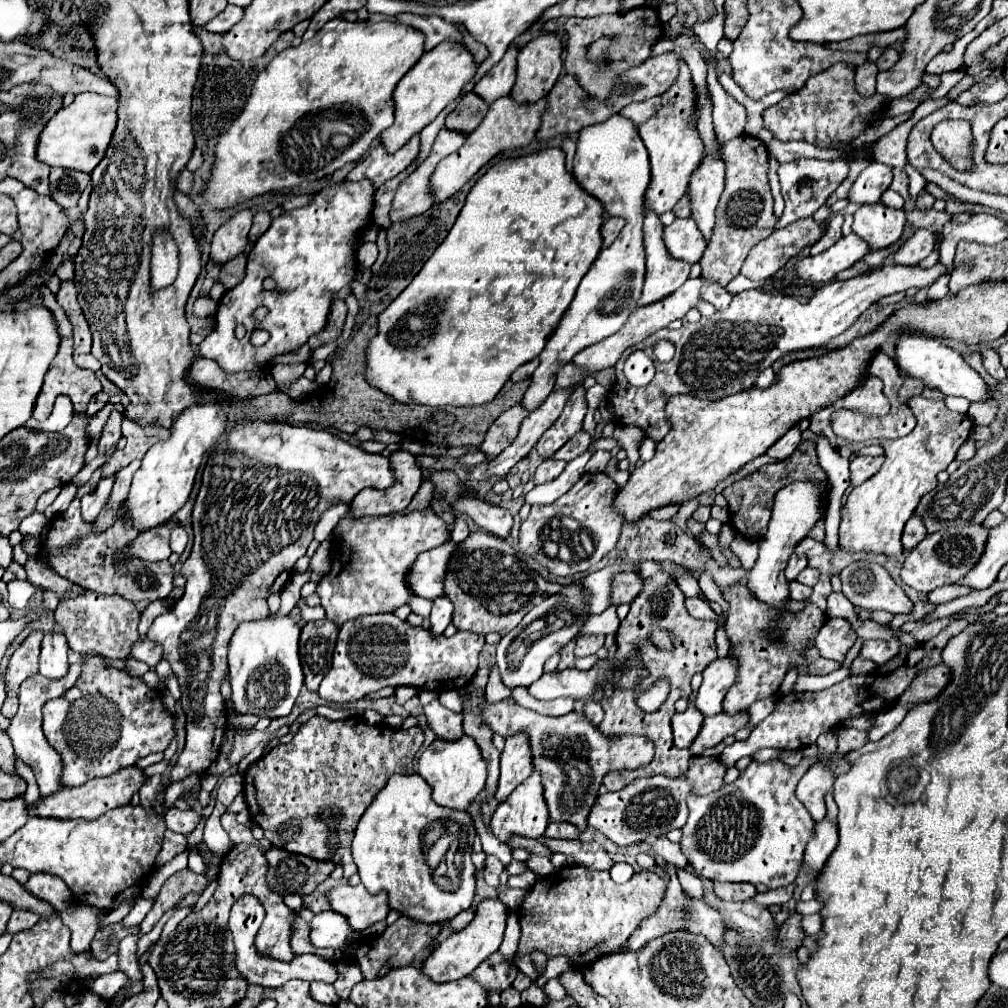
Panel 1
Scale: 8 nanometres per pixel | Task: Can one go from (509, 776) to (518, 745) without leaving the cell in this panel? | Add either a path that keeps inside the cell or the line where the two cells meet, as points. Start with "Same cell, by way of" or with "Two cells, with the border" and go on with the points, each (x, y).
Same cell, by way of (507, 771)

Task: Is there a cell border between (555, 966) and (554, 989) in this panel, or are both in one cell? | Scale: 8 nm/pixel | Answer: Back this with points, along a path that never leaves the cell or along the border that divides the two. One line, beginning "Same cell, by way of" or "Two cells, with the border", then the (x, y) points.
Two cells, with the border (544, 988), (546, 986), (546, 983), (550, 979), (559, 977)

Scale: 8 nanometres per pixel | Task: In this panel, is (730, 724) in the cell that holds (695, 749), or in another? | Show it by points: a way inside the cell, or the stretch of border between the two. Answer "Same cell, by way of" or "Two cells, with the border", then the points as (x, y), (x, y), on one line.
Same cell, by way of (709, 730)

